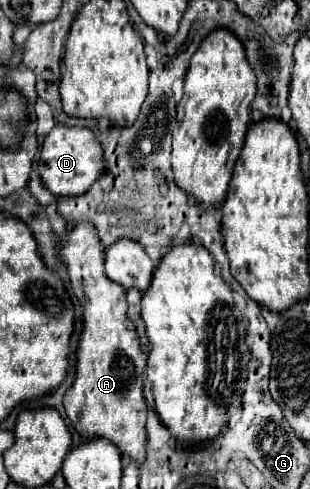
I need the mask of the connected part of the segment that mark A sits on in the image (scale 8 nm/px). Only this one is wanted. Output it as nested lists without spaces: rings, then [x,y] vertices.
[[[81,223],[77,229],[67,231],[59,247],[59,255],[71,277],[71,287],[85,309],[85,329],[77,355],[77,379],[63,403],[79,435],[85,439],[105,437],[113,441],[123,455],[141,465],[145,461],[145,421],[149,411],[143,397],[147,355],[141,351],[133,321],[127,319],[125,289],[105,277],[103,251],[101,241],[97,241],[97,231],[89,223]]]

